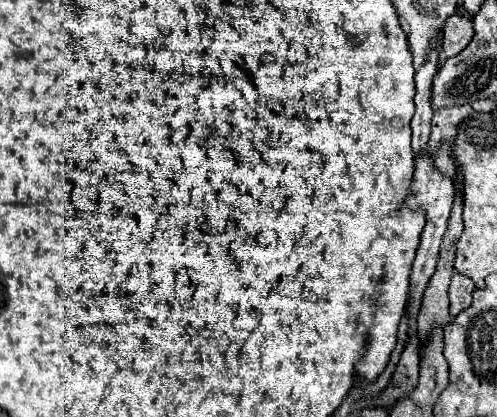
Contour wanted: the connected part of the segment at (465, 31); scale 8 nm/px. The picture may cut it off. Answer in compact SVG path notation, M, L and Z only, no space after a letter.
M454 14L444 22L444 38L442 38L442 52L446 58L460 54L472 40L474 28L466 16Z

